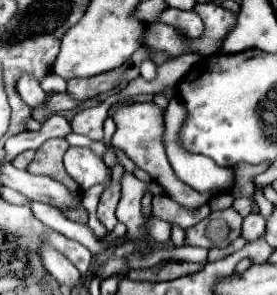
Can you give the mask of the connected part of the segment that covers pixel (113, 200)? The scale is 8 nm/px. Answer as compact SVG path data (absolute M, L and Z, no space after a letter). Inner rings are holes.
M118 163L112 167L112 185L108 185L100 197L100 203L98 203L98 219L100 223L104 223L104 227L108 231L112 231L118 223L116 219L116 205L120 201L120 179L122 179L122 173L124 173L124 167Z

